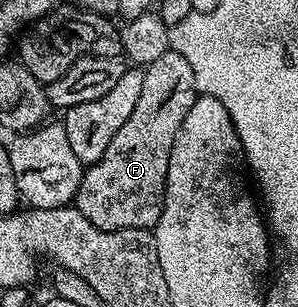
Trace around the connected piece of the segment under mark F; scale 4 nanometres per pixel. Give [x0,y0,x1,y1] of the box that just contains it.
[75,50,198,230]

